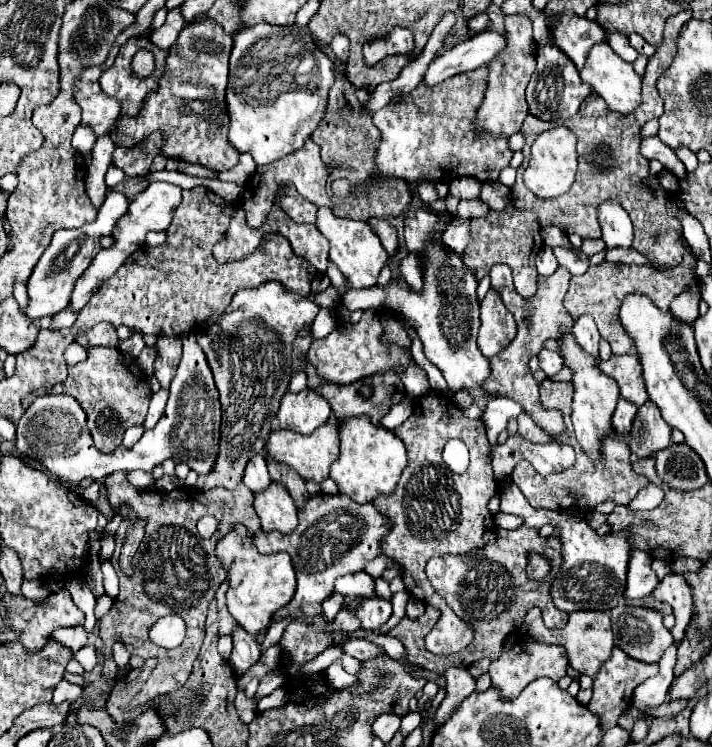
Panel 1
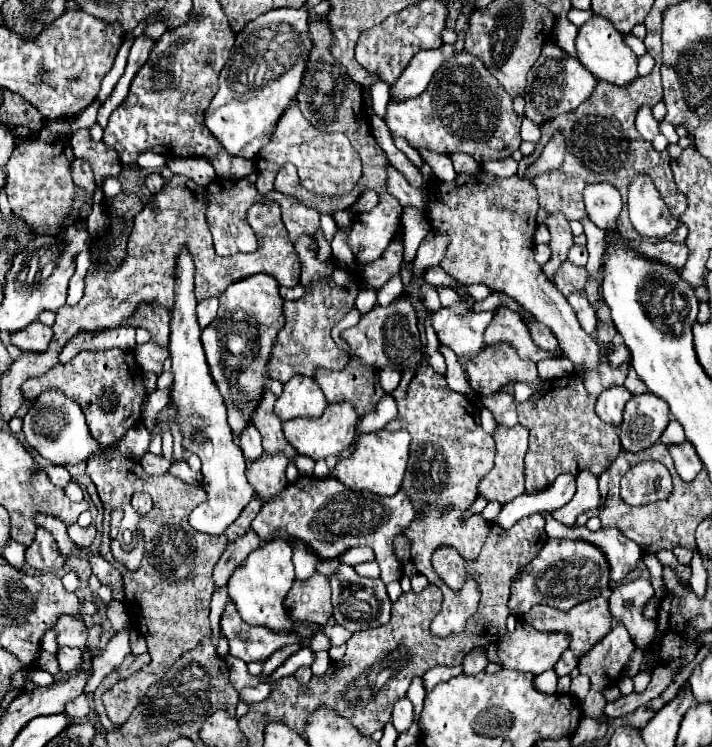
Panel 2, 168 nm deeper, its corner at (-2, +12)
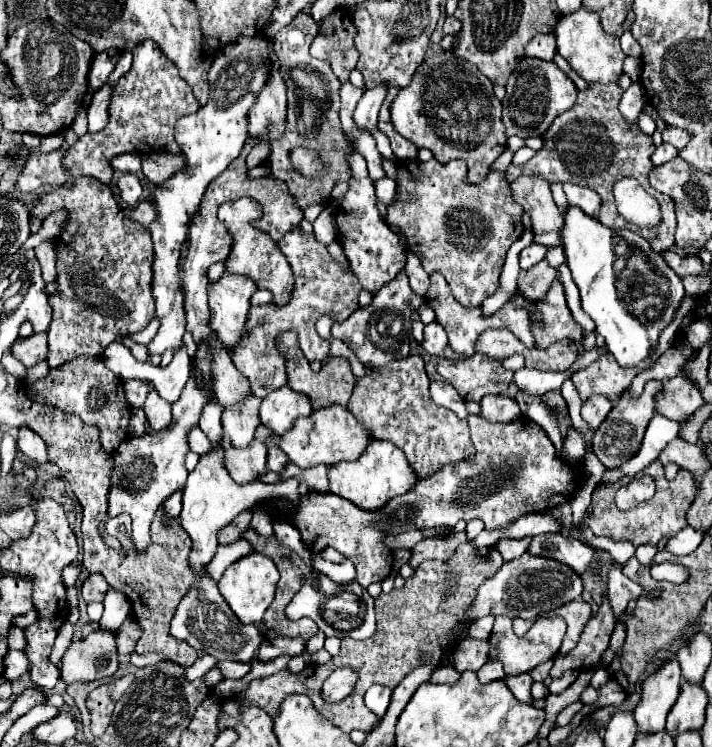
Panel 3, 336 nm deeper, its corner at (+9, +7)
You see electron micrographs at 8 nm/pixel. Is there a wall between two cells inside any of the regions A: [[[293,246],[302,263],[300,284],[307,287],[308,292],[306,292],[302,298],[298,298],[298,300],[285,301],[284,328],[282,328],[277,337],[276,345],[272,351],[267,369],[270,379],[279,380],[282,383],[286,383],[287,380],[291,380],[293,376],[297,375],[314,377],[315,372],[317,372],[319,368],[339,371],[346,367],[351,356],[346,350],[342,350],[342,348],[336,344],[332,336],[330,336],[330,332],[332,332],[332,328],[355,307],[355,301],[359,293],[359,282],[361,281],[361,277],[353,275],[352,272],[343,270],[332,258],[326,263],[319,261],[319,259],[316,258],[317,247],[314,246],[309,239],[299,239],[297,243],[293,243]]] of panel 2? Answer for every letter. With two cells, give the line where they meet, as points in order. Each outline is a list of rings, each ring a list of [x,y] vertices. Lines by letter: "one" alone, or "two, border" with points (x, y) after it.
A: one

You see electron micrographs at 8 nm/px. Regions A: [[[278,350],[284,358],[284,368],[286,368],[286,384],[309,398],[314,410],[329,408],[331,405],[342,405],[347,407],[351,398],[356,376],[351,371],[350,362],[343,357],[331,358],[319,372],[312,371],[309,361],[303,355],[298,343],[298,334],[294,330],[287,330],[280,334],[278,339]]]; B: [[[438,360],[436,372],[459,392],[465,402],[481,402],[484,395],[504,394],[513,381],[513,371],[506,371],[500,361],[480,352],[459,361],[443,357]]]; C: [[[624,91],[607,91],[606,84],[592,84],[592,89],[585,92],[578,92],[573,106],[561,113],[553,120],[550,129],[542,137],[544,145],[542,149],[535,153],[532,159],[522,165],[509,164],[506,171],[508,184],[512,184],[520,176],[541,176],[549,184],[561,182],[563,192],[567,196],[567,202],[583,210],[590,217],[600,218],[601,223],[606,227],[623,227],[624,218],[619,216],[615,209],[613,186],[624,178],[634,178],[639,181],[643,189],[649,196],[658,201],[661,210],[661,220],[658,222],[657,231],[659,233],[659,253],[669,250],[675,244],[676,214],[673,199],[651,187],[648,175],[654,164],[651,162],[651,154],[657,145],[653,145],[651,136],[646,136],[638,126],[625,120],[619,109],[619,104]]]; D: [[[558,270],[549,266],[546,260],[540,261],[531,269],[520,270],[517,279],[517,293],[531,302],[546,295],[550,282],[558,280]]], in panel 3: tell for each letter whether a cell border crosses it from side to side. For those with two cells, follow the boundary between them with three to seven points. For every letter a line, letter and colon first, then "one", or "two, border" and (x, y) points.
A: one
B: one
C: two, border (562, 184), (565, 181), (572, 181), (591, 188), (601, 201), (599, 216)
D: one

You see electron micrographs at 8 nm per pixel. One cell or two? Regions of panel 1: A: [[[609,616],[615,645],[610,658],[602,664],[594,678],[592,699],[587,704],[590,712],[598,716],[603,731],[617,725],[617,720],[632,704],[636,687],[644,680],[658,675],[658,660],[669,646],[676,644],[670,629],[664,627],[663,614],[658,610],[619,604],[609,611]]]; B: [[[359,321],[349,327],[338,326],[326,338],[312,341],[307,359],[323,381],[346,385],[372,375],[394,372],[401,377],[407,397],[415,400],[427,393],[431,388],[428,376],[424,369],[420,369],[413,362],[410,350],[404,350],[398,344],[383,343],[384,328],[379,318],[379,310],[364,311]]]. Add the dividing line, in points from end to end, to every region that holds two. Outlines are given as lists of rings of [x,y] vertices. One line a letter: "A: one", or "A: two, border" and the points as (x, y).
A: two, border (615, 645), (631, 657), (641, 661), (656, 663)
B: one

